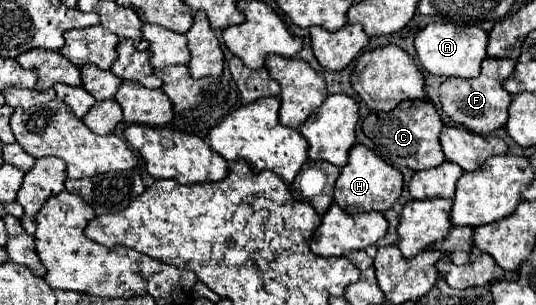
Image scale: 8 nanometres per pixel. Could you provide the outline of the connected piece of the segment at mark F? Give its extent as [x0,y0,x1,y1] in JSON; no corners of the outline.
[439,57,515,133]

